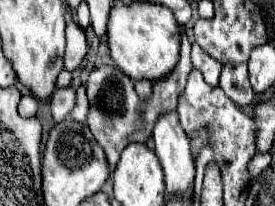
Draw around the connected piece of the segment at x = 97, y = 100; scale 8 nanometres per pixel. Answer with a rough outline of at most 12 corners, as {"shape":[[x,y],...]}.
{"shape":[[182,34],[180,62],[140,100],[114,66],[90,72],[88,126],[110,178],[130,142],[146,142],[176,110],[192,70]]}

